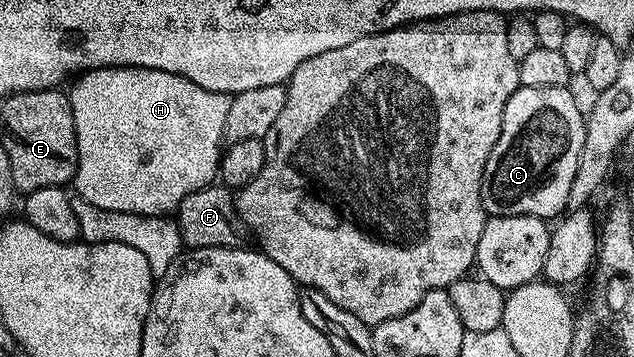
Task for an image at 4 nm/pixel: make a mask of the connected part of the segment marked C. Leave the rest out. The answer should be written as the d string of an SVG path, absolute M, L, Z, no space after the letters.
M520 86L503 109L503 129L483 169L481 200L486 216L530 215L553 221L566 210L567 193L583 148L586 116L577 108L572 90Z

